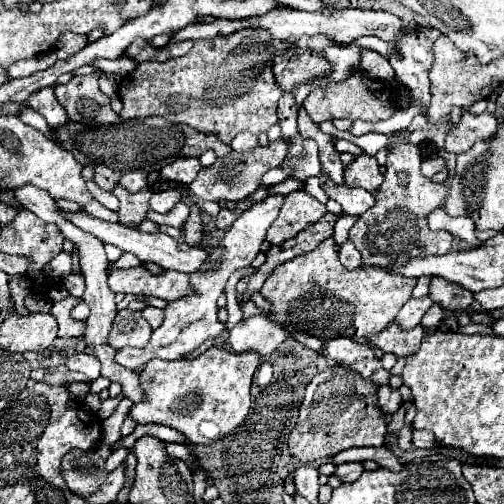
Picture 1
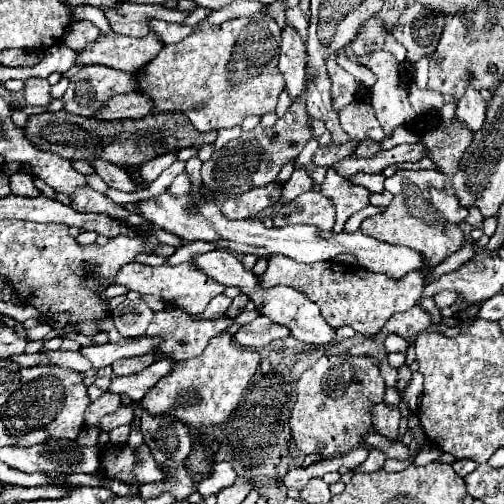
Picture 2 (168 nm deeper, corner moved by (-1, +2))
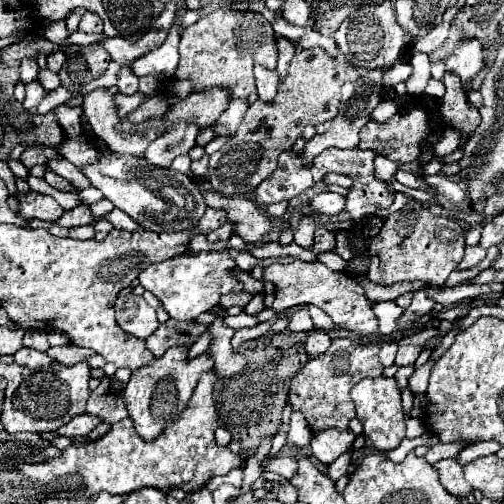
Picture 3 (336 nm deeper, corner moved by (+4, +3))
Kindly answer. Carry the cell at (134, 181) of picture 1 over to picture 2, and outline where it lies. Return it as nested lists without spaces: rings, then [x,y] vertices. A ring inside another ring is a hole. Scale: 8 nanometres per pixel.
[[[167,153],[167,155],[161,155],[161,157],[155,157],[153,161],[145,163],[141,169],[139,169],[139,175],[145,183],[151,183],[155,181],[171,163],[175,161],[175,153]]]

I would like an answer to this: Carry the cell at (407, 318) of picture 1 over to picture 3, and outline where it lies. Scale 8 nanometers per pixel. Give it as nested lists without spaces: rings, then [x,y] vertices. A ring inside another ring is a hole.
[[[468,246],[464,260],[458,264],[458,268],[472,268],[480,260],[484,260],[484,256],[486,256],[486,250],[482,246]]]

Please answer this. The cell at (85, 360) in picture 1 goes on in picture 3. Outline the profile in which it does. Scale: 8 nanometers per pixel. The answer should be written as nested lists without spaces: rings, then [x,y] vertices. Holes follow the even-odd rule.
[[[20,348],[18,352],[14,352],[14,362],[24,366],[24,368],[30,368],[30,370],[54,364],[54,360],[50,356],[46,356],[44,352],[32,350],[32,348]]]

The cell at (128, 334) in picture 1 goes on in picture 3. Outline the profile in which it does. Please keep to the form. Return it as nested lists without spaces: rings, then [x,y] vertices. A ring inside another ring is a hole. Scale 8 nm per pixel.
[[[136,294],[118,296],[116,322],[124,332],[142,340],[146,340],[160,326],[156,318],[156,310],[148,306],[148,302],[142,296],[136,296]]]

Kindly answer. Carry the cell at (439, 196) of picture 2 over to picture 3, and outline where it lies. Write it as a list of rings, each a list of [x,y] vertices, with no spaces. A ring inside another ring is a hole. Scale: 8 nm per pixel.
[[[398,170],[396,174],[394,174],[394,178],[400,182],[400,184],[404,184],[404,186],[410,186],[410,188],[424,188],[424,180],[422,178],[416,178],[414,174],[410,174],[410,172],[404,172],[404,170]]]

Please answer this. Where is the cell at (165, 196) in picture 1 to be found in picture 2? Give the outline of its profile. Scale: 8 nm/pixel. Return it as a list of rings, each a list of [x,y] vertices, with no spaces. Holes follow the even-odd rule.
[[[181,173],[181,175],[177,175],[177,177],[175,177],[175,181],[169,185],[169,189],[167,189],[167,191],[169,191],[171,195],[187,195],[187,193],[191,191],[187,173]]]

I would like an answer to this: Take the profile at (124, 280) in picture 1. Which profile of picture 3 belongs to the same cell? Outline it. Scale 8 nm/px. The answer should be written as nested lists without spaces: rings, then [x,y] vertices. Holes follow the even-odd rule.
[[[196,252],[196,254],[182,254],[158,264],[148,266],[140,276],[140,284],[156,294],[174,320],[194,320],[202,312],[212,310],[220,304],[220,296],[230,294],[232,288],[238,284],[232,270],[236,262],[226,252]]]

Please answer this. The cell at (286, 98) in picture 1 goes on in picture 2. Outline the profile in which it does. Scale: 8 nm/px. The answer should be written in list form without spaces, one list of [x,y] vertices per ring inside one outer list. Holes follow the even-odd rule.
[[[293,27],[283,29],[281,55],[279,55],[279,73],[285,79],[285,91],[291,101],[297,101],[305,91],[305,43]]]

